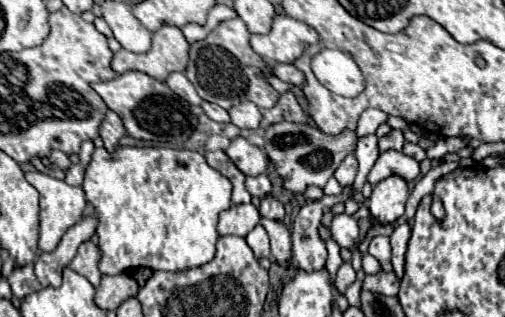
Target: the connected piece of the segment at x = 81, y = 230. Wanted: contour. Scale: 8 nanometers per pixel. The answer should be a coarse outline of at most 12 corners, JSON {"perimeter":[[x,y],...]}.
{"perimeter":[[86,217],[64,233],[52,253],[40,253],[34,269],[42,287],[60,287],[80,243],[96,231]]}

